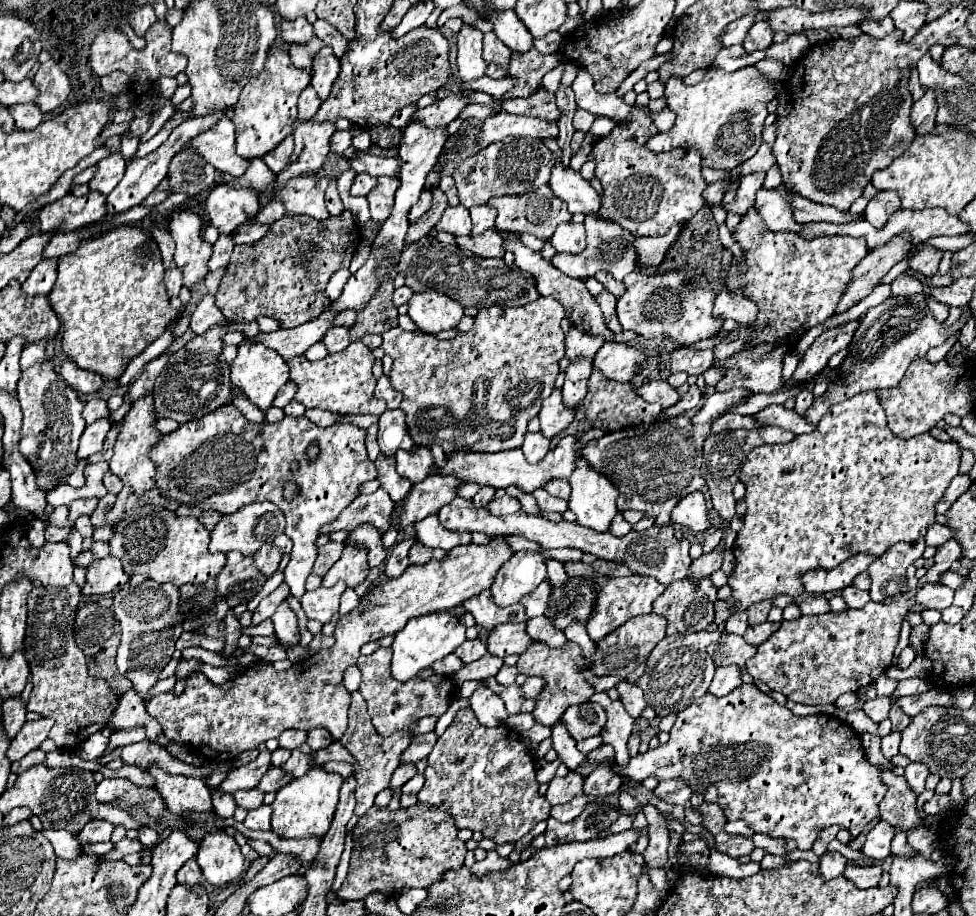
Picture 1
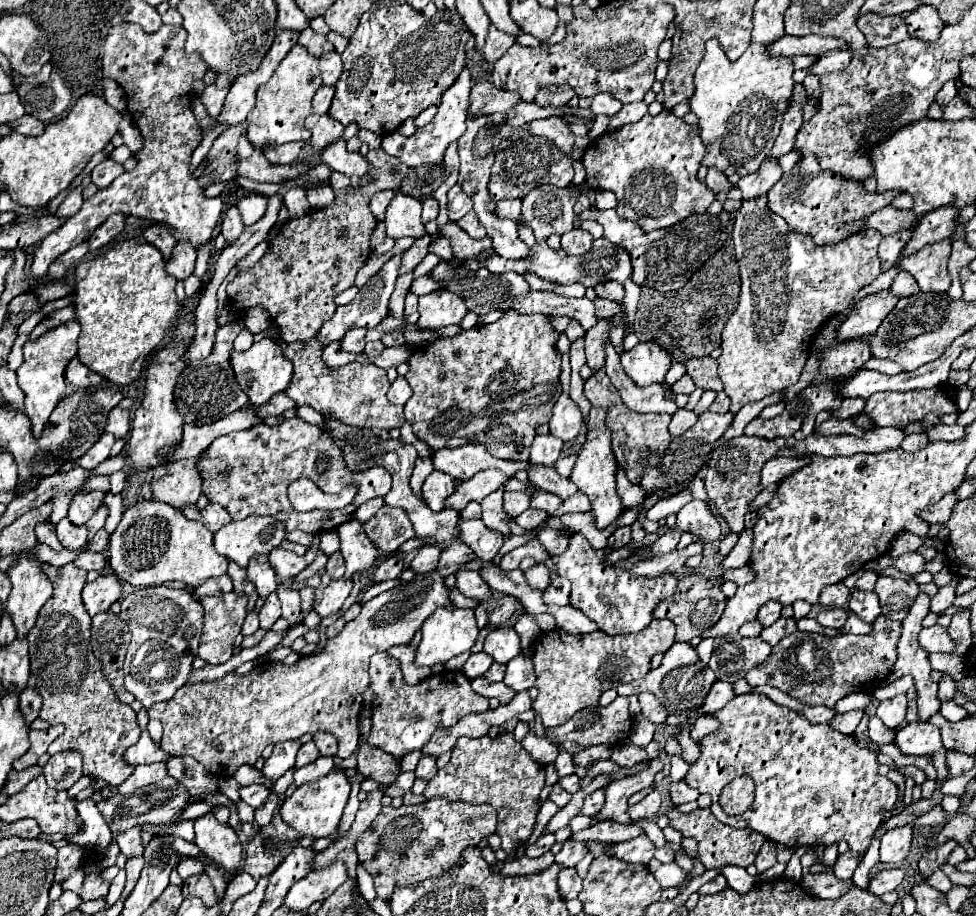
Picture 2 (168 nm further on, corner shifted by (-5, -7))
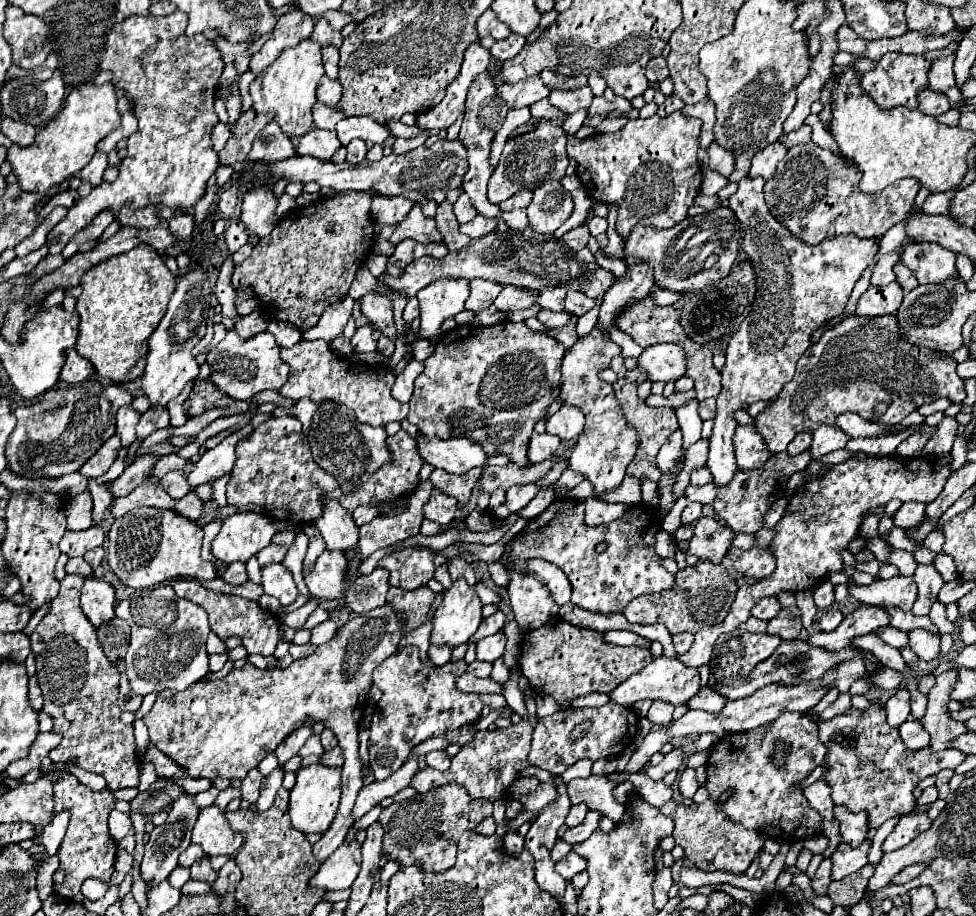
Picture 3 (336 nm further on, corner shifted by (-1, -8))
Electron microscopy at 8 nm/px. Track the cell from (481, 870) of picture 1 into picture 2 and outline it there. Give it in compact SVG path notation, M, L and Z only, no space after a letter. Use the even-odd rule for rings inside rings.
M545 852L543 856L539 858L529 858L529 856L521 856L517 860L509 860L505 862L501 874L533 874L533 872L539 872L539 870L545 870L547 866L551 866L555 860L553 860L553 852Z

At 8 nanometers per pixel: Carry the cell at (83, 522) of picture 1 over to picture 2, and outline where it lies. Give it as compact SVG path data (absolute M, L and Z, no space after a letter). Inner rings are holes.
M101 504L99 508L97 508L97 512L91 516L91 520L85 524L87 526L87 530L89 530L89 540L105 526L105 520L107 520L107 516L109 516L109 508L105 506L105 504Z

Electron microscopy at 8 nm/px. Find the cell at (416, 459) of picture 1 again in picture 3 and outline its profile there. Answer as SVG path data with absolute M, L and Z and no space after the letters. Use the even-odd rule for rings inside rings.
M433 489L431 499L423 507L423 513L425 513L425 519L429 521L435 521L439 525L449 525L455 519L455 509L457 509L455 497L443 495L439 489Z

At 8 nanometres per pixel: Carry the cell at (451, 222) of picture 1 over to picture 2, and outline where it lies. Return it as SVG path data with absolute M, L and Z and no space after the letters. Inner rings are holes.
M475 212L465 214L457 224L459 224L467 234L471 234L471 238L483 238L483 236L487 236L487 232L483 230L483 226L481 226L481 222L479 222L479 218L477 218Z

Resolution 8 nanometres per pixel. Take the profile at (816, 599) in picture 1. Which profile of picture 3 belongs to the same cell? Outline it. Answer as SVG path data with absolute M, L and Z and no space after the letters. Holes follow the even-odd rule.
M833 605L831 609L827 609L827 611L821 615L819 627L821 627L821 631L833 631L833 629L839 627L841 619L843 619L843 613Z

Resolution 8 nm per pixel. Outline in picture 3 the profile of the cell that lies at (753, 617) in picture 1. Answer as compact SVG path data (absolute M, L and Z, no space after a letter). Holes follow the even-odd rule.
M765 597L751 609L751 615L757 619L763 619L763 621L771 621L779 613L779 609L781 607L779 607L777 597Z

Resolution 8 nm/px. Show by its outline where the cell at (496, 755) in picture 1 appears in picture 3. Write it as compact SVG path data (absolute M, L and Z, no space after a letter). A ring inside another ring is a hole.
M529 719L527 723L511 725L505 731L485 729L475 733L475 737L469 743L461 745L459 753L451 759L451 767L447 771L435 771L429 767L423 771L417 771L415 777L411 779L411 787L417 789L419 793L427 793L435 787L455 783L455 785L463 785L473 799L491 799L491 801L505 799L513 781L521 777L521 771L531 767L531 763L527 761L527 755L529 755L531 733L535 723L537 719Z

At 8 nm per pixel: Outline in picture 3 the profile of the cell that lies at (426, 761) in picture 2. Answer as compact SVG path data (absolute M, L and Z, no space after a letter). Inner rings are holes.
M431 751L431 753L425 755L425 763L433 769L445 771L449 767L449 757L445 755L445 751Z

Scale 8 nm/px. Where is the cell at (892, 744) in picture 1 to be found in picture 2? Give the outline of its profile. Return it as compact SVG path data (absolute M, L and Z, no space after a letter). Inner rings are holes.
M911 722L897 730L897 746L903 754L929 754L933 752L932 762L937 770L937 779L947 776L947 750L941 744L939 726L929 722Z

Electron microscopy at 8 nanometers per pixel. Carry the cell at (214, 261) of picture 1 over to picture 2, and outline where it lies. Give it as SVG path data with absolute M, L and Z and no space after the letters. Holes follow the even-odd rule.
M231 206L225 216L223 216L223 222L221 222L221 234L225 236L227 242L235 242L239 238L239 234L243 232L243 220L241 220L241 214L237 210L237 206Z

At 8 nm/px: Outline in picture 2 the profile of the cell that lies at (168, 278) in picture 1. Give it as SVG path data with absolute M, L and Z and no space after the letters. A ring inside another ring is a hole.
M179 240L173 248L171 258L165 264L165 270L177 280L185 280L187 276L193 274L195 258L197 258L197 250L193 248L193 244L187 240Z

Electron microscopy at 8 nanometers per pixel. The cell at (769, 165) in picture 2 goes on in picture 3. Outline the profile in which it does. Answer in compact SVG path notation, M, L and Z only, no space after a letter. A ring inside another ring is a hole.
M773 143L769 147L765 147L763 151L759 151L753 161L751 161L751 169L749 169L749 175L755 175L755 177L763 177L765 181L771 179L771 175L775 175L775 167L777 163L785 157L787 149L783 143Z

